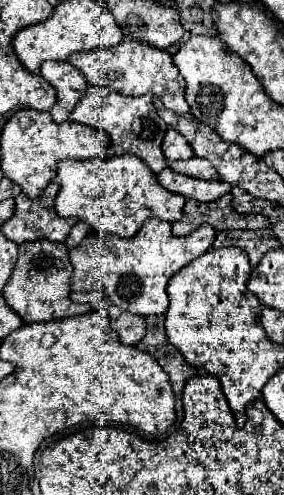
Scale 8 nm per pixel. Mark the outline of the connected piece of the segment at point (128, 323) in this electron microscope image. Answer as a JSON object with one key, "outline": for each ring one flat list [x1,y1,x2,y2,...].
{"outline":[[110,308,110,314,112,314,112,328,118,332,118,338,122,344,128,344,128,346,134,346,138,344,144,334,146,334,146,322,142,316,136,316,136,314,128,314,124,310,118,310,118,308]]}

